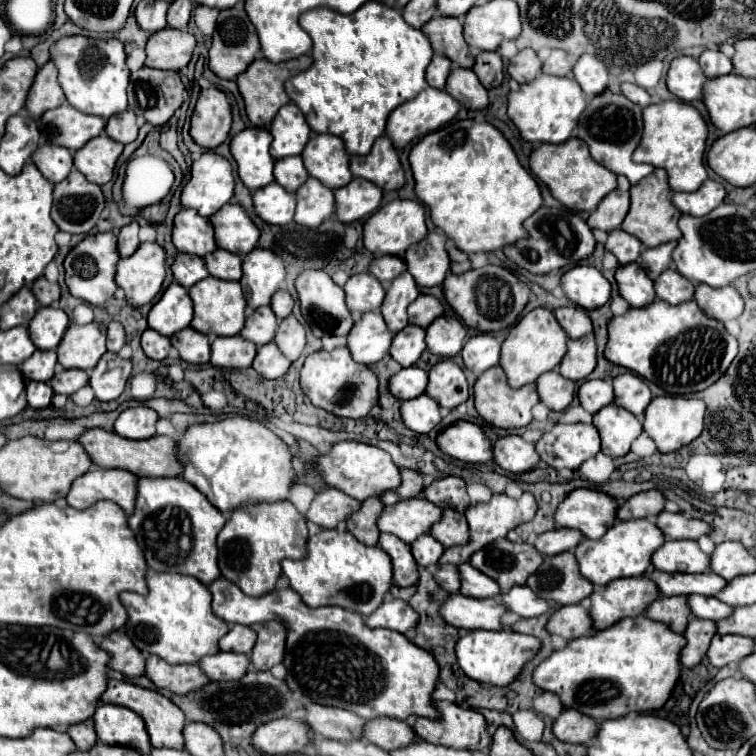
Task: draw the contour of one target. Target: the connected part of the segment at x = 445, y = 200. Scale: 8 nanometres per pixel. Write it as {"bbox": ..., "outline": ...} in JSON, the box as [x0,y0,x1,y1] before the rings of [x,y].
{"bbox":[409,119,543,253],"outline":[[[471,119],[453,121],[415,143],[409,151],[409,163],[415,179],[415,195],[429,207],[435,227],[443,229],[463,253],[489,253],[523,239],[523,221],[543,205],[537,181],[521,167],[501,131],[489,123],[477,123]]]}

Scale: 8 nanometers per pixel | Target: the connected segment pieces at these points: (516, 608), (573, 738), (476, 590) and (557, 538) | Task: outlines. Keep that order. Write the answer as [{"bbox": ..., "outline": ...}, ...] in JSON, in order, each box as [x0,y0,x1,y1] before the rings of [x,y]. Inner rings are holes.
[{"bbox":[501,585,551,617],"outline":[[[527,585],[523,587],[513,587],[509,593],[501,595],[503,603],[507,605],[509,611],[521,615],[521,617],[539,617],[551,609],[551,605],[535,595]]]},{"bbox":[553,709,597,743],"outline":[[[567,709],[553,723],[553,733],[559,741],[567,743],[589,743],[597,733],[595,719],[583,715],[581,711]]]},{"bbox":[459,563,501,599],"outline":[[[463,563],[459,571],[461,571],[461,593],[465,597],[487,599],[487,597],[497,597],[501,593],[495,581],[491,581],[481,571],[475,571],[475,567],[471,567],[469,563]]]},{"bbox":[535,527,583,555],"outline":[[[557,527],[553,531],[547,531],[535,539],[535,547],[543,555],[557,555],[563,551],[569,551],[581,543],[583,535],[577,529],[569,527]]]}]

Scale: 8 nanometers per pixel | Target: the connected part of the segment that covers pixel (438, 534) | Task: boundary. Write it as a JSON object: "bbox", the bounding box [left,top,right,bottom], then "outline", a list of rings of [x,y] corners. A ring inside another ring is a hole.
{"bbox":[431,509,469,547],"outline":[[[445,509],[443,519],[435,523],[431,529],[431,535],[443,543],[443,547],[453,547],[453,545],[465,545],[469,541],[469,527],[467,519],[463,513],[455,509]]]}

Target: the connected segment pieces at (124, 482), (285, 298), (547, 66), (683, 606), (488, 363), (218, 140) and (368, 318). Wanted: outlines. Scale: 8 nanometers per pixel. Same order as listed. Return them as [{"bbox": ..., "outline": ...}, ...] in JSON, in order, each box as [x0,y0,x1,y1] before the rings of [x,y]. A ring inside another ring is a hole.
[{"bbox":[67,469,137,515],"outline":[[[91,469],[73,481],[67,503],[75,509],[87,509],[97,501],[113,501],[127,515],[135,509],[137,475],[123,469]]]},{"bbox":[271,289,293,319],"outline":[[[285,289],[275,291],[273,297],[271,297],[271,309],[273,309],[273,313],[275,313],[279,319],[287,317],[287,315],[291,313],[291,309],[293,309],[293,299],[291,299],[291,295],[289,295]]]},{"bbox":[543,49,573,77],"outline":[[[553,49],[551,55],[543,61],[543,73],[547,75],[557,75],[557,77],[567,77],[571,75],[571,67],[573,67],[573,61],[569,59],[569,55],[565,51],[559,51],[559,49]]]},{"bbox":[647,597,693,633],"outline":[[[659,597],[647,609],[649,619],[665,623],[671,629],[675,629],[677,633],[683,633],[687,629],[691,615],[693,613],[687,605],[687,597]]]},{"bbox":[461,333,501,375],"outline":[[[477,333],[469,337],[461,355],[465,367],[475,375],[481,375],[483,371],[499,363],[499,351],[501,351],[501,343],[491,333]]]},{"bbox":[191,87,231,149],"outline":[[[217,87],[203,89],[191,115],[191,137],[205,149],[219,147],[231,129],[231,105]]]},{"bbox":[347,311,393,365],"outline":[[[379,311],[363,313],[359,321],[353,323],[347,335],[347,347],[357,363],[373,365],[381,361],[391,347],[393,333],[387,329],[383,315]]]}]

